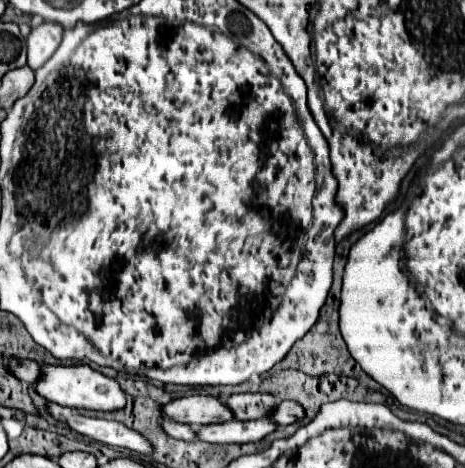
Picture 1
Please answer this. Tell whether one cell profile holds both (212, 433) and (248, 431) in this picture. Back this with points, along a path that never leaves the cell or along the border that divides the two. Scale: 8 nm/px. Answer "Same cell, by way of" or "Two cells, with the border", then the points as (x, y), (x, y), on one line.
Same cell, by way of (248, 432)

